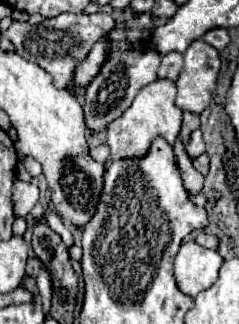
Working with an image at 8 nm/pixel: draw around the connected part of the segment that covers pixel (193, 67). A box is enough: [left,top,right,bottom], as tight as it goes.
[175,40,219,114]

